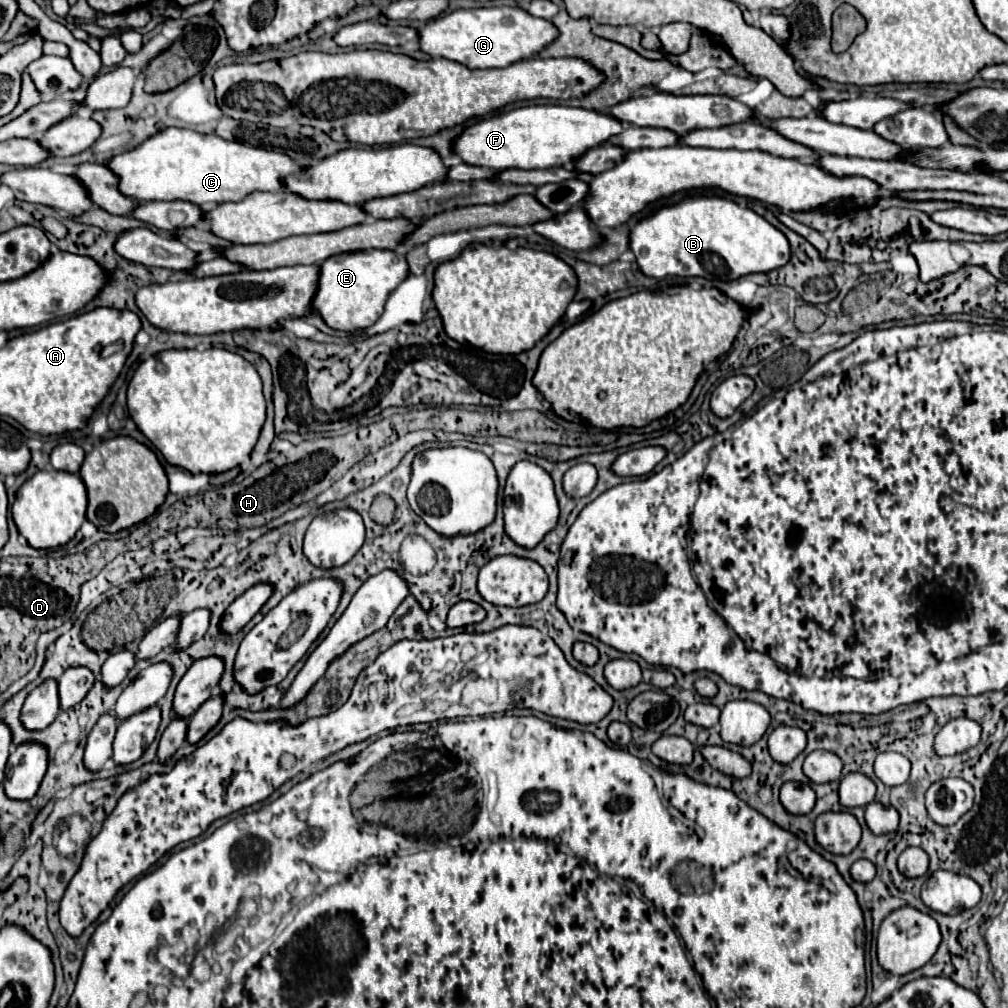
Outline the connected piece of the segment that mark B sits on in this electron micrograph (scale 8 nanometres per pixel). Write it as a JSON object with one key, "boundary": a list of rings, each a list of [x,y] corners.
{"boundary":[[[687,197],[673,207],[661,207],[633,227],[631,251],[635,253],[641,271],[649,277],[705,277],[715,281],[733,281],[749,273],[769,273],[787,265],[791,259],[789,241],[777,227],[755,211],[743,209],[725,197]]]}

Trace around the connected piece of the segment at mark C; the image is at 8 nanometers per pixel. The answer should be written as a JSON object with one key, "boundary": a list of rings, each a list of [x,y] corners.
{"boundary":[[[169,127],[165,131],[159,131],[151,139],[147,139],[143,145],[137,149],[125,151],[117,157],[113,157],[109,163],[109,169],[113,173],[119,173],[121,183],[119,189],[123,195],[133,197],[137,201],[191,201],[201,207],[211,205],[221,205],[227,201],[243,201],[249,193],[253,191],[281,191],[285,189],[283,179],[291,173],[301,171],[301,167],[285,153],[277,151],[267,151],[261,147],[249,147],[239,141],[227,141],[221,139],[219,135],[205,135],[197,133],[191,129],[179,129],[179,127]]]}

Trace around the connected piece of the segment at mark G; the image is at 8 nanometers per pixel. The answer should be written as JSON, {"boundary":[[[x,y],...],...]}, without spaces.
{"boundary":[[[491,7],[491,9],[457,9],[431,19],[421,33],[421,49],[431,57],[445,57],[463,63],[469,69],[507,67],[527,57],[539,55],[551,45],[559,31],[557,27],[541,17],[533,17],[521,7]]]}

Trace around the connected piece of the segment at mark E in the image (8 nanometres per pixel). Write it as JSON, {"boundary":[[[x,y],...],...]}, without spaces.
{"boundary":[[[367,249],[329,257],[321,265],[319,291],[313,299],[315,311],[331,329],[357,331],[371,327],[385,309],[391,291],[409,277],[409,265],[403,253],[387,249]]]}

